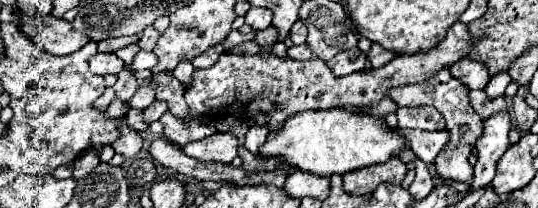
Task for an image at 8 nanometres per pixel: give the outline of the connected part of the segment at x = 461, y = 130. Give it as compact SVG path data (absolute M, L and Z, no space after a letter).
M440 69L440 73L432 75L428 81L424 83L416 83L416 85L404 85L404 87L392 87L388 89L388 97L396 103L396 105L408 105L408 107L416 107L416 105L432 105L436 107L444 119L446 119L446 129L452 133L448 145L444 147L444 151L440 151L440 155L436 157L436 171L442 179L456 179L456 181L464 181L466 185L470 185L472 181L472 165L468 163L470 157L470 149L476 143L476 139L482 135L482 119L474 113L474 109L468 103L468 89L450 75L448 69Z

